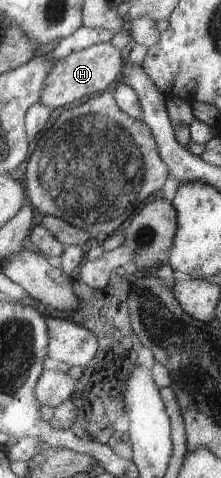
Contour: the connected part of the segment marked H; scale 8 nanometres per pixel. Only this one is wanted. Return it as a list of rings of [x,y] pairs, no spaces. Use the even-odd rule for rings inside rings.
[[[108,41],[108,43],[98,43],[98,45],[92,45],[88,49],[70,53],[68,57],[60,59],[54,65],[52,73],[48,75],[40,103],[48,105],[52,109],[58,109],[58,107],[64,107],[68,103],[78,101],[82,97],[88,97],[88,95],[94,95],[100,91],[106,92],[110,83],[116,83],[123,77],[127,52],[127,49],[113,47]]]

